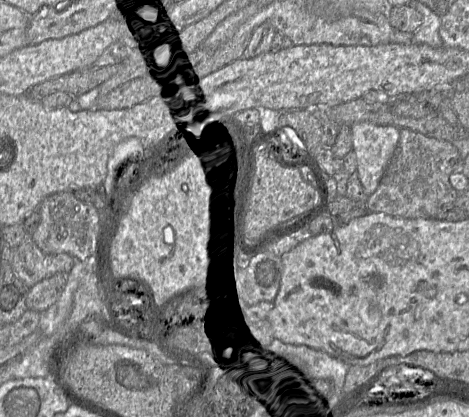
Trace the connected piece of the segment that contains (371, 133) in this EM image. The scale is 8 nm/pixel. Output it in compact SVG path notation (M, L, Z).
M359 122L350 126L357 176L369 196L378 187L397 147L400 129L393 125Z

